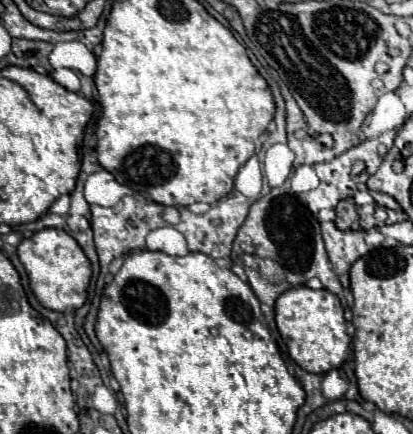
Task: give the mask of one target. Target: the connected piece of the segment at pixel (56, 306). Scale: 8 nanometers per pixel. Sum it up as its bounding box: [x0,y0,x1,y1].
[17,229,91,313]

